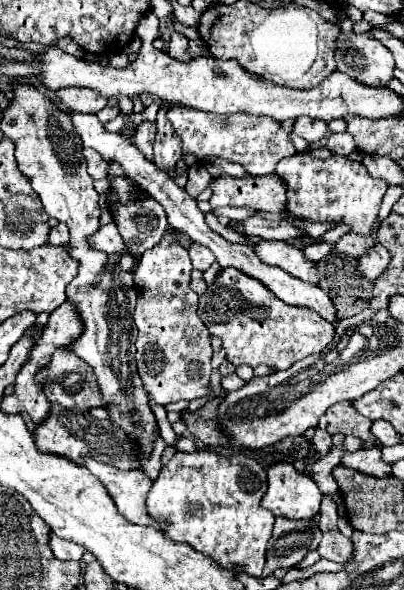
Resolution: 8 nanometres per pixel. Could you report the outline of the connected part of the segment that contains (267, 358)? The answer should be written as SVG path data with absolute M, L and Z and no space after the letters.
M226 267L214 283L200 295L198 317L214 337L220 337L226 349L226 361L238 365L270 365L276 371L288 369L296 361L320 353L334 337L334 327L318 313L306 307L288 305L264 287L262 281Z

